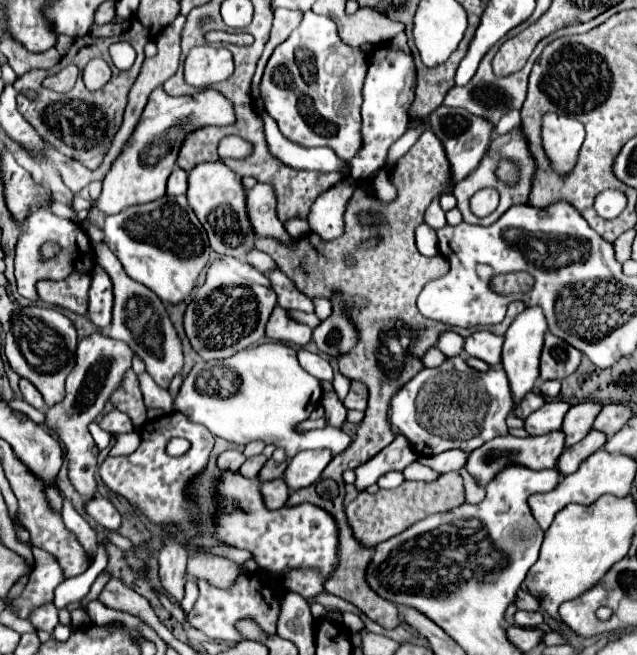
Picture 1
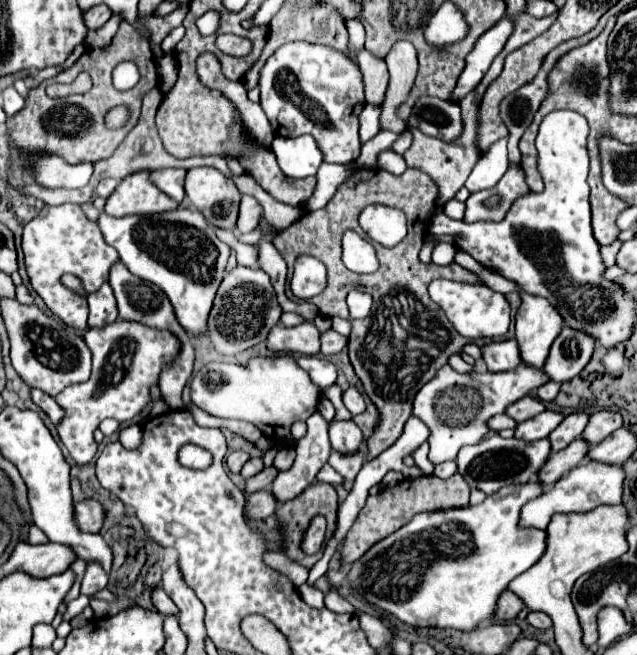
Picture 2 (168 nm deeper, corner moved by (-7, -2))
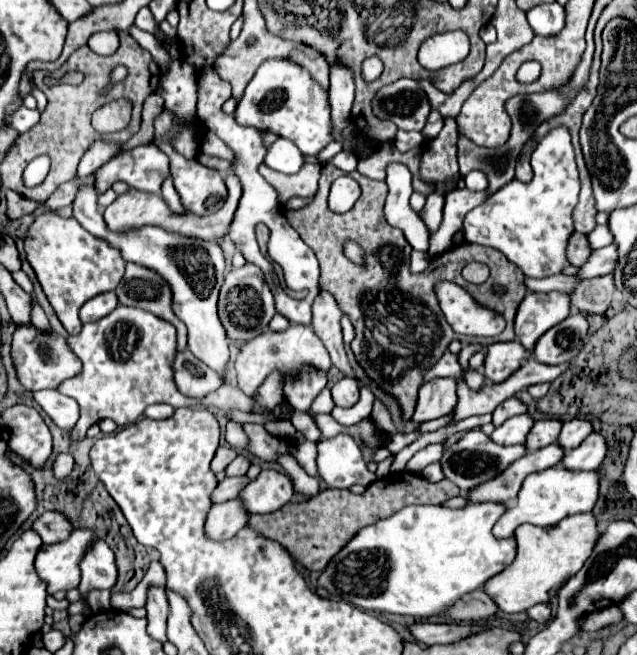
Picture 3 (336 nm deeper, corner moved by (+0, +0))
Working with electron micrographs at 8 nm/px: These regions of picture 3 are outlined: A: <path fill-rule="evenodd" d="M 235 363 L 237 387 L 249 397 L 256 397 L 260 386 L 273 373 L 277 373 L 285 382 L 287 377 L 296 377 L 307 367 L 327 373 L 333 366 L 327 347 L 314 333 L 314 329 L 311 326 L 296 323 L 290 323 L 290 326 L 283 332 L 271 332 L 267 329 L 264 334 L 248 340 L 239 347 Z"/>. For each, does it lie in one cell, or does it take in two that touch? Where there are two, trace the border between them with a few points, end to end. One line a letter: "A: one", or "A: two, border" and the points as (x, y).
A: one

